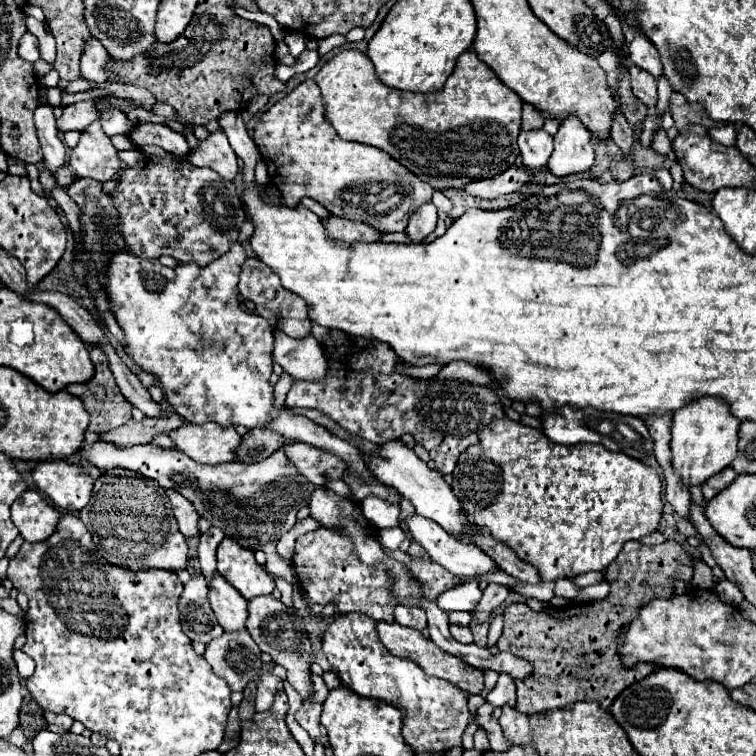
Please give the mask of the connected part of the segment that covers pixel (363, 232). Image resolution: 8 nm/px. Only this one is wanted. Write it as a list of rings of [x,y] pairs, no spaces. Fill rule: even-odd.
[[[327,217],[321,221],[325,233],[331,239],[339,239],[339,241],[347,241],[347,243],[375,243],[379,239],[379,231],[375,231],[373,227],[369,227],[367,223],[357,223],[357,221],[349,221],[349,219],[341,219],[341,217]]]

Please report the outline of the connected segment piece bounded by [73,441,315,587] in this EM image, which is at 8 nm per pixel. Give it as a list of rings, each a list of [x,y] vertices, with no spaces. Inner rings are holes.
[[[95,441],[91,445],[85,445],[79,453],[75,453],[73,461],[81,463],[81,459],[87,459],[93,467],[107,473],[115,467],[131,469],[143,477],[155,479],[161,487],[173,489],[181,493],[185,499],[189,499],[195,507],[195,511],[211,521],[211,525],[219,527],[229,539],[237,541],[241,547],[247,547],[251,551],[261,549],[267,555],[267,571],[275,577],[283,577],[293,587],[297,587],[295,571],[291,567],[291,561],[283,559],[275,545],[279,537],[289,531],[297,521],[297,511],[303,505],[309,505],[309,497],[315,489],[313,483],[309,483],[295,465],[285,457],[283,451],[275,451],[261,463],[217,463],[217,465],[203,465],[189,459],[185,453],[177,449],[163,449],[155,447],[151,443],[147,445],[133,445],[133,447],[121,447],[107,441]]]

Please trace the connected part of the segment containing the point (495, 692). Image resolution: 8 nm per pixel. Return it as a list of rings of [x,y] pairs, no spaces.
[[[505,673],[499,675],[499,681],[497,681],[497,685],[489,691],[487,701],[489,701],[493,707],[503,707],[503,705],[515,707],[515,703],[517,703],[515,685],[513,685],[513,681],[511,681],[509,675],[505,675]]]

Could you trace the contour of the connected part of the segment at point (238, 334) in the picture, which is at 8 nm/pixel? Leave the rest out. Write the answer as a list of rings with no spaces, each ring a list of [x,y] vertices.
[[[235,243],[229,253],[215,259],[215,263],[209,263],[207,267],[199,267],[197,263],[179,263],[175,269],[161,265],[157,259],[139,259],[127,251],[117,251],[115,257],[109,263],[107,275],[107,297],[113,303],[115,319],[125,331],[125,351],[133,357],[133,361],[147,373],[153,373],[159,377],[165,397],[169,405],[175,409],[177,415],[181,415],[185,421],[191,423],[209,423],[215,421],[219,425],[245,425],[247,429],[253,427],[271,427],[273,431],[279,431],[283,437],[291,441],[303,441],[307,445],[313,445],[321,451],[327,451],[331,455],[339,455],[345,463],[343,481],[351,489],[351,495],[355,501],[363,501],[365,497],[379,497],[391,505],[401,505],[403,495],[395,491],[395,487],[375,479],[371,469],[367,467],[367,457],[347,441],[339,439],[337,435],[331,435],[325,427],[313,423],[307,417],[295,415],[289,407],[279,409],[277,417],[271,417],[273,411],[273,383],[269,381],[273,373],[273,361],[271,361],[271,347],[273,347],[273,327],[263,317],[255,317],[253,313],[247,313],[241,307],[239,301],[239,271],[245,263],[247,253],[241,243]]]

